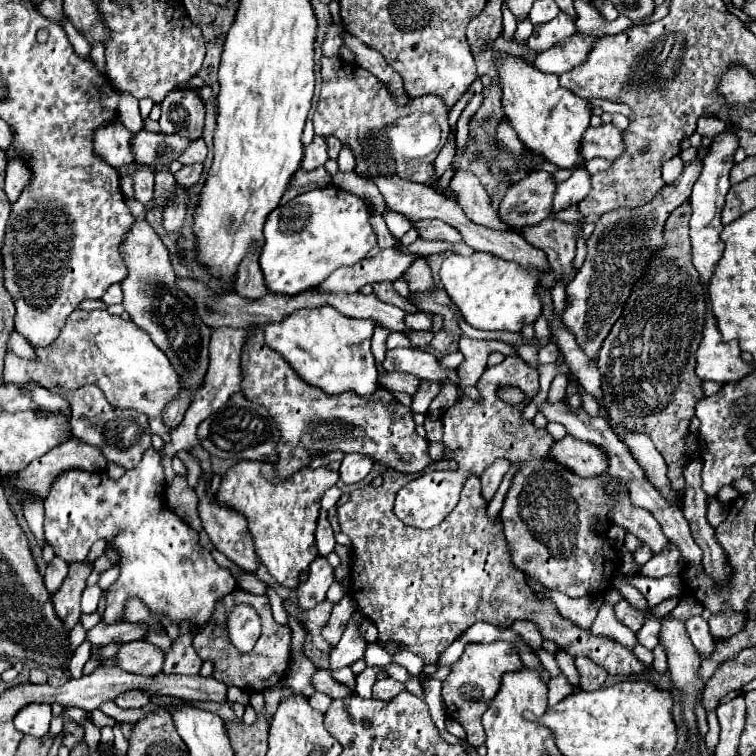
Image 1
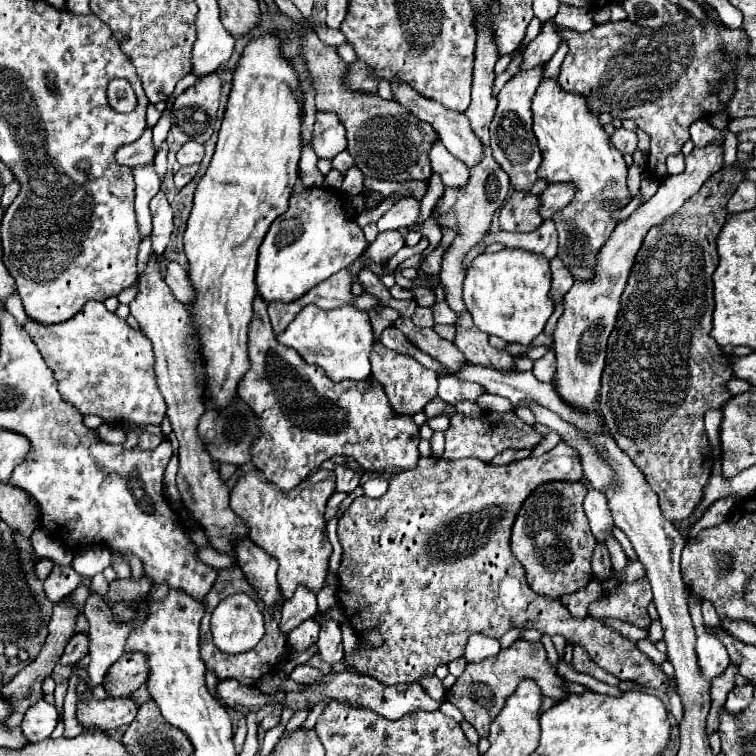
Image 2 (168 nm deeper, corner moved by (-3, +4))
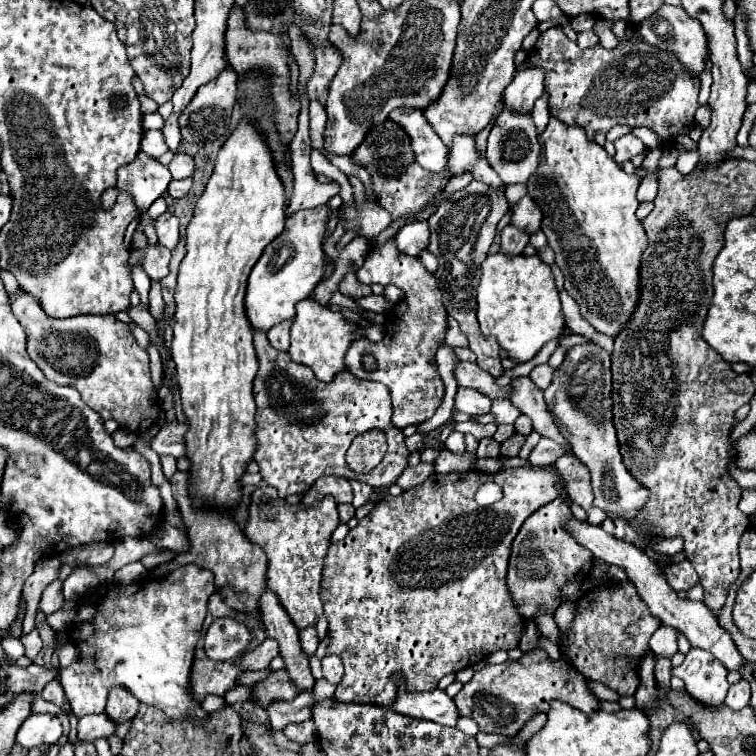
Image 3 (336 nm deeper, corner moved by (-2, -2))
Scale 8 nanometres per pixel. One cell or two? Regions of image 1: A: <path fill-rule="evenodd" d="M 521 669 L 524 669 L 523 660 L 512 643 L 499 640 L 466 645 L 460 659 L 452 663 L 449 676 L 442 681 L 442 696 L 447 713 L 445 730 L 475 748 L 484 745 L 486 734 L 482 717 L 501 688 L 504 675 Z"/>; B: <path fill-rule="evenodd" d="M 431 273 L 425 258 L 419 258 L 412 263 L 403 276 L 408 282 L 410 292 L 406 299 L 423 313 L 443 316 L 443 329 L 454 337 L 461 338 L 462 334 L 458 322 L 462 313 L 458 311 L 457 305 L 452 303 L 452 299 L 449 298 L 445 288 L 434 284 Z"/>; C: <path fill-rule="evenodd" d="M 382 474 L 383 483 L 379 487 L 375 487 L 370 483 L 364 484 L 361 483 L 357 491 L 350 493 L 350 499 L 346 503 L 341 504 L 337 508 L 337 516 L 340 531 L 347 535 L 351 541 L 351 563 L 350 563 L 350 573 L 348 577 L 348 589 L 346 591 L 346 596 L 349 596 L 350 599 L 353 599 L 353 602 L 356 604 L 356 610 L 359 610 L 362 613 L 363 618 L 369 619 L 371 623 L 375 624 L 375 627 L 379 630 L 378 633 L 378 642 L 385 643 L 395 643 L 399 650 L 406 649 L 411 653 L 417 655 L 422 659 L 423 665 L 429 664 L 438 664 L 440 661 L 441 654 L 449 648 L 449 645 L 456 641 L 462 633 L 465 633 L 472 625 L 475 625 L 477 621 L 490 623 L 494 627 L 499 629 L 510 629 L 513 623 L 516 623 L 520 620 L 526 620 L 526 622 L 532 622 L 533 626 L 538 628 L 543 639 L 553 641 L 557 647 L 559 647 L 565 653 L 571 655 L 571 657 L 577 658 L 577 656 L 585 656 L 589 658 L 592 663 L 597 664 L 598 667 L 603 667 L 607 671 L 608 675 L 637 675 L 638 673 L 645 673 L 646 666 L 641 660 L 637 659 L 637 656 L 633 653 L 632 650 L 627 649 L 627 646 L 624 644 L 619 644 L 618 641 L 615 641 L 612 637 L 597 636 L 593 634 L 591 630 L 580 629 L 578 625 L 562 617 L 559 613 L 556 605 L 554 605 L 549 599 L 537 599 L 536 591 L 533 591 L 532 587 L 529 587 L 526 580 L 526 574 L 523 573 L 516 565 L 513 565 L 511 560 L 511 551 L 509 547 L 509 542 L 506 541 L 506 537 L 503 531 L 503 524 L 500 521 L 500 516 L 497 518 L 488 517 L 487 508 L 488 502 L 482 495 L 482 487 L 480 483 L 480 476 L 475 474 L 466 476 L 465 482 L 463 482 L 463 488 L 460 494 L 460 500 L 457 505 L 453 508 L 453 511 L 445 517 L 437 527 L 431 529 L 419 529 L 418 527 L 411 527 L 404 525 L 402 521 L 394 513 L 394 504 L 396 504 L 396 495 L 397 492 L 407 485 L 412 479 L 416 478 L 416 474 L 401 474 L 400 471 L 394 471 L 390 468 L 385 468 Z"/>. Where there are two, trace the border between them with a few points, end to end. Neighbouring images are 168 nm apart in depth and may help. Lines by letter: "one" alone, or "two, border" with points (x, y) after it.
A: two, border (447, 718), (454, 719), (463, 727), (466, 732), (465, 738), (468, 742)
B: two, border (437, 285), (423, 291), (410, 292)
C: one

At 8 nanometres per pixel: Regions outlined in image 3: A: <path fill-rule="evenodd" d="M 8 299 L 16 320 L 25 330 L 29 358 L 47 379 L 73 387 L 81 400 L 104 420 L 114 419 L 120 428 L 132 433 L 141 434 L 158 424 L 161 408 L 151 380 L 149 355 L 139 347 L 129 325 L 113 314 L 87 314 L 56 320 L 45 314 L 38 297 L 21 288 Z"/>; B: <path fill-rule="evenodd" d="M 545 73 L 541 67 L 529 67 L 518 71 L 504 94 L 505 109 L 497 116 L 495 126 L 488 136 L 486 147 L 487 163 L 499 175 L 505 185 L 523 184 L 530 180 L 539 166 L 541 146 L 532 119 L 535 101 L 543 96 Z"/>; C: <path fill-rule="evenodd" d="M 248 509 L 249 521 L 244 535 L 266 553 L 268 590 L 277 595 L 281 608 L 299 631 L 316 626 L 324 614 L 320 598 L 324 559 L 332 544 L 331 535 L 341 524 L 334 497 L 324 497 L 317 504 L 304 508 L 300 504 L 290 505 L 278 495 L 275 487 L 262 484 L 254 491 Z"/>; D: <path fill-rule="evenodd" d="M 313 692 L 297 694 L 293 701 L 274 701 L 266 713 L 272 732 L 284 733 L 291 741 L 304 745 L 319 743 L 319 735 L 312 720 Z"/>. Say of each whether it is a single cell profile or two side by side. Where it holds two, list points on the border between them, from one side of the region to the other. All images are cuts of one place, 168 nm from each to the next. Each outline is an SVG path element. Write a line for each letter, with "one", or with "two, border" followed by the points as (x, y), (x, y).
A: one
B: two, border (505, 109), (516, 114), (531, 114)
C: one
D: two, border (311, 720), (290, 723), (282, 732)

